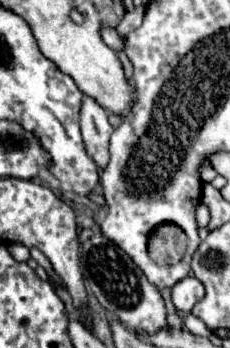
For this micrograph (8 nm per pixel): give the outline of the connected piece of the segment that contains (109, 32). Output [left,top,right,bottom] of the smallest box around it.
[101,26,125,52]

